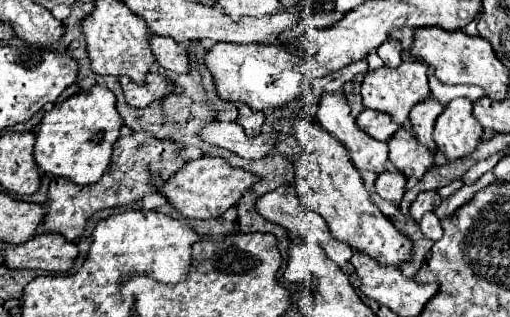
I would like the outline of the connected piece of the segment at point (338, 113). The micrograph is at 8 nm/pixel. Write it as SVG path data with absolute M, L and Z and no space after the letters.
M341 91L323 95L319 101L319 109L317 109L317 121L319 125L329 131L339 143L345 145L345 149L349 151L351 163L359 169L359 171L371 171L371 173L383 173L385 171L385 161L387 161L387 143L373 139L371 135L367 135L365 131L361 131L357 127L357 119L351 115L351 109L343 97Z

